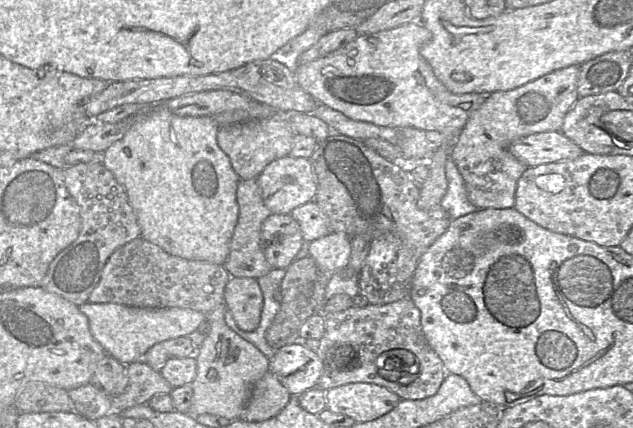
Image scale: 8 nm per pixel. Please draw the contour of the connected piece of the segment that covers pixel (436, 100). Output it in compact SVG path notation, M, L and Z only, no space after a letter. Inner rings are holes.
M416 20L393 29L358 35L344 47L325 57L298 65L294 70L298 85L318 104L339 111L352 120L384 127L438 131L447 138L447 144L439 147L429 158L430 174L420 185L417 204L426 211L441 207L448 188L445 163L453 142L486 98L479 93L451 93L438 80L420 54L421 47L430 39L430 31Z

